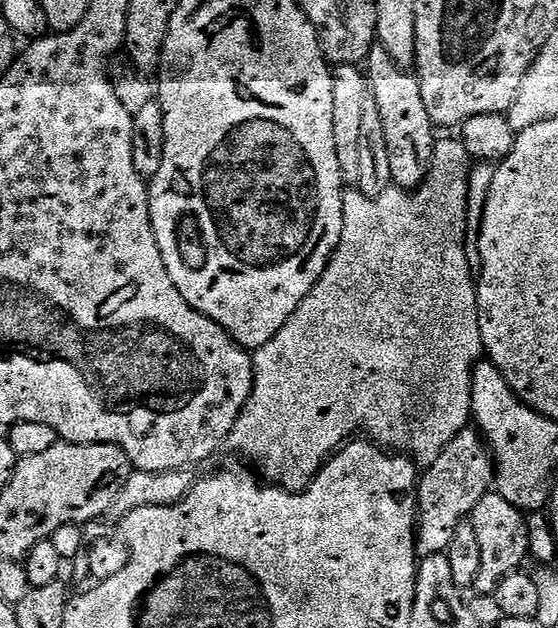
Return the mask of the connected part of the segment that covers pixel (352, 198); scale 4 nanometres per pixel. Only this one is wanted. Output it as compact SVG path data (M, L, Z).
M457 136L446 137L443 139L435 140L434 143L434 164L430 167L430 173L427 175L426 180L418 186L417 189L411 190L400 189L397 187L391 187L384 190L380 196L376 198L366 197L356 187L350 187L343 192L342 195L342 210L344 211L344 231L342 232L342 238L338 244L338 250L334 253L330 259L330 264L327 265L324 275L320 280L314 284L314 290L312 290L305 299L302 301L302 305L296 310L293 315L286 320L286 325L278 332L274 338L268 343L264 343L259 349L253 350L252 360L254 363L254 389L250 393L248 403L242 408L242 413L236 419L236 423L232 427L230 432L230 440L228 442L229 448L239 449L246 457L251 457L254 461L262 461L262 473L261 476L265 478L267 482L273 483L275 486L287 489L289 493L301 493L303 489L307 489L310 486L310 482L318 476L323 465L326 464L328 458L345 442L347 439L353 438L357 429L367 429L369 436L373 438L377 444L385 447L390 451L397 451L402 455L409 455L415 466L428 467L432 463L436 463L436 459L440 459L440 455L444 451L444 447L448 443L452 443L452 439L459 433L460 430L467 428L471 424L472 414L470 412L470 392L472 391L472 375L474 374L474 366L479 361L483 360L484 350L482 347L482 336L480 335L480 319L478 318L478 286L476 284L476 273L470 270L470 257L472 261L472 253L466 250L466 229L468 230L468 210L470 207L470 180L472 178L472 171L470 171L470 165L472 166L472 158L470 153L466 149L466 144L461 141Z

